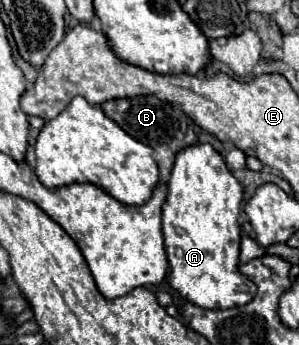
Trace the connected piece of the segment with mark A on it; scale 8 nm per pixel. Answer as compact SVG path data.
M198 143L182 149L176 155L174 169L168 181L168 197L162 205L162 233L164 247L170 263L170 287L178 291L188 303L202 309L230 309L252 301L256 295L256 285L238 273L240 255L240 207L242 207L242 185L226 167L222 155L208 143Z

